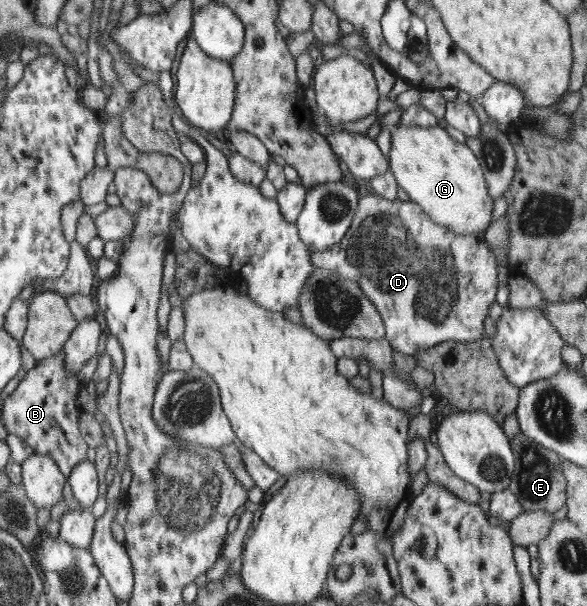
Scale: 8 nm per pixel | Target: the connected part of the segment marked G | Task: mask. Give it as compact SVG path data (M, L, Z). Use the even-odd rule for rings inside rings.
M397 124L397 127L391 130L391 146L389 151L391 170L395 180L409 195L411 202L421 206L435 223L456 234L483 236L483 229L487 229L487 224L491 221L494 200L489 195L481 160L466 143L455 141L438 124L434 127Z

